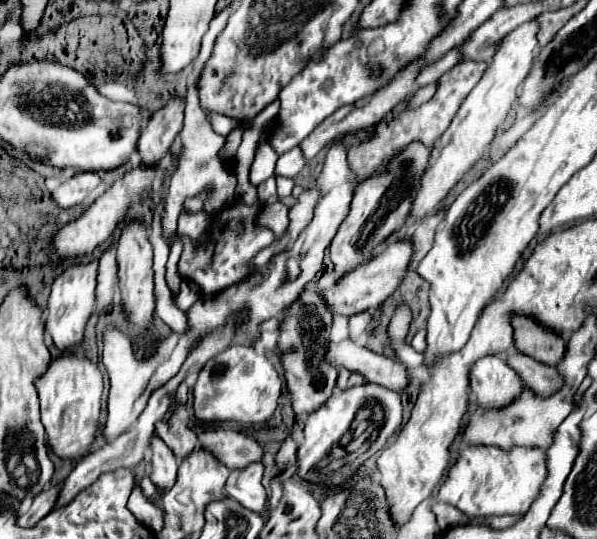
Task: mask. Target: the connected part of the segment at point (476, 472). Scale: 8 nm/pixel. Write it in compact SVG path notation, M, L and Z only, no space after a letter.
M467 446L449 468L437 500L459 508L469 518L517 516L529 510L541 490L545 474L545 450L541 448L513 448L505 452L495 446Z

